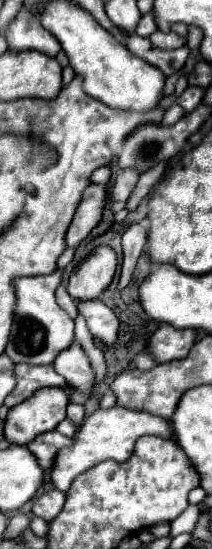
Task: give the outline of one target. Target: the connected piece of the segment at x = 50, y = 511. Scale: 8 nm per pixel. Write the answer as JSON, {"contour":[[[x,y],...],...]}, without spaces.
{"contour":[[[48,490],[40,498],[36,498],[36,502],[32,504],[32,512],[48,522],[60,514],[62,506],[64,506],[64,492]]]}

